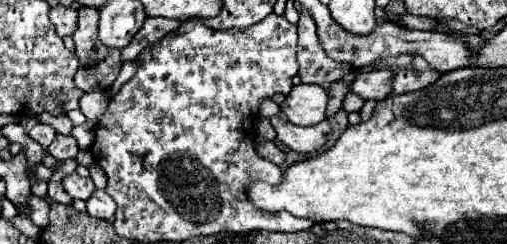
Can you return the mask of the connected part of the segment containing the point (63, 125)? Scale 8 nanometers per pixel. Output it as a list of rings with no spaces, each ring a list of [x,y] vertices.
[[[42,112],[42,114],[38,116],[38,120],[50,124],[58,134],[70,134],[70,130],[72,130],[72,126],[74,126],[66,114],[54,116],[54,114],[50,114],[50,112]]]

